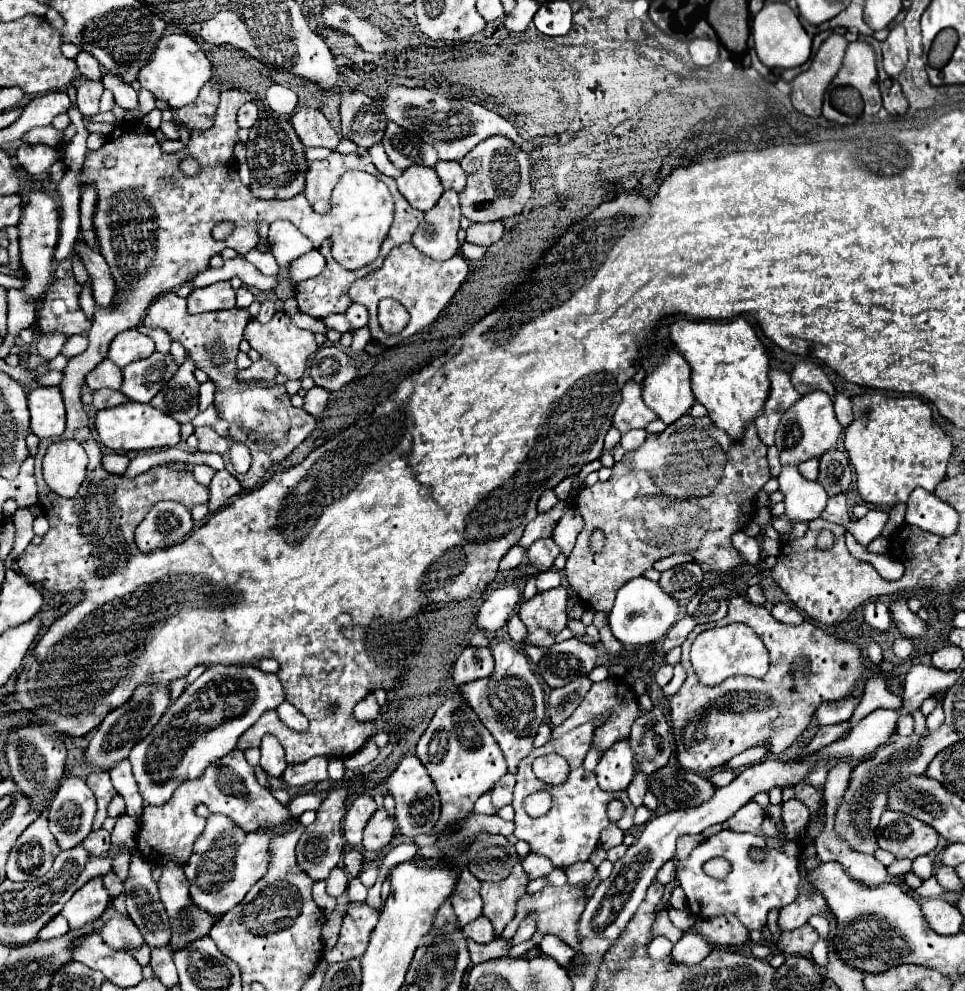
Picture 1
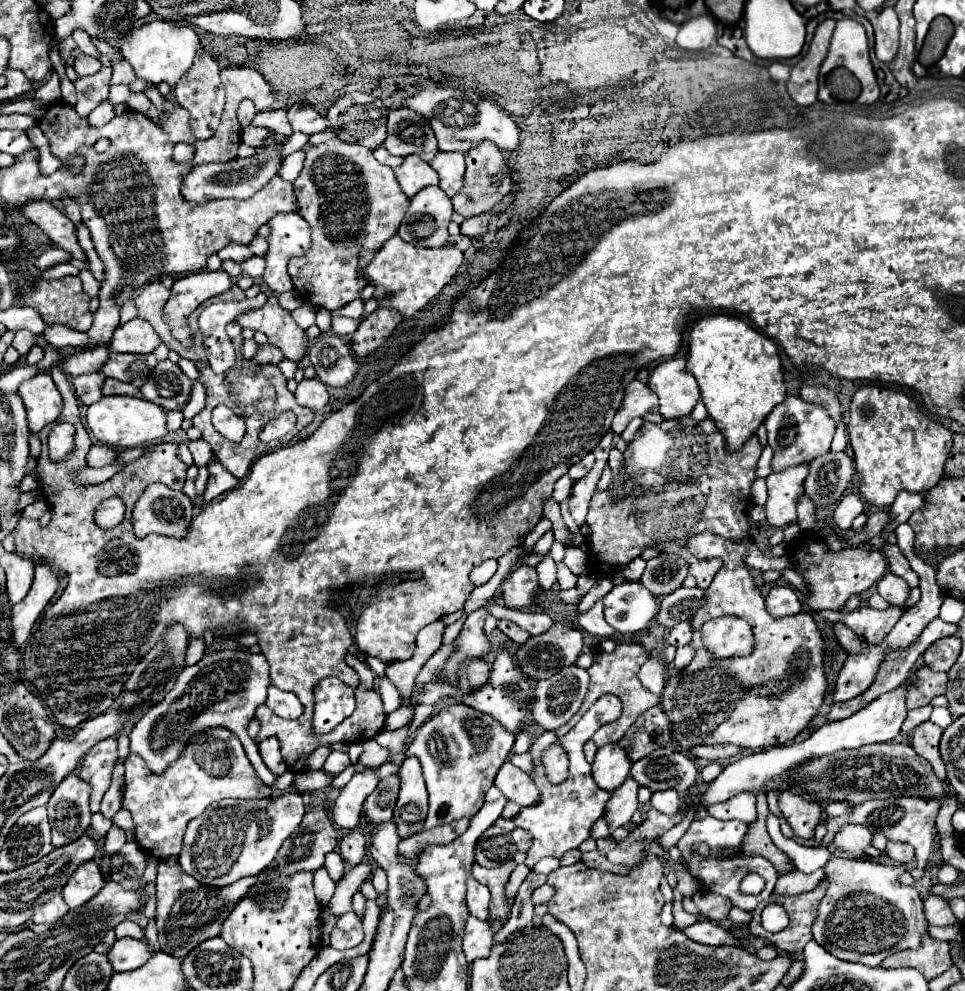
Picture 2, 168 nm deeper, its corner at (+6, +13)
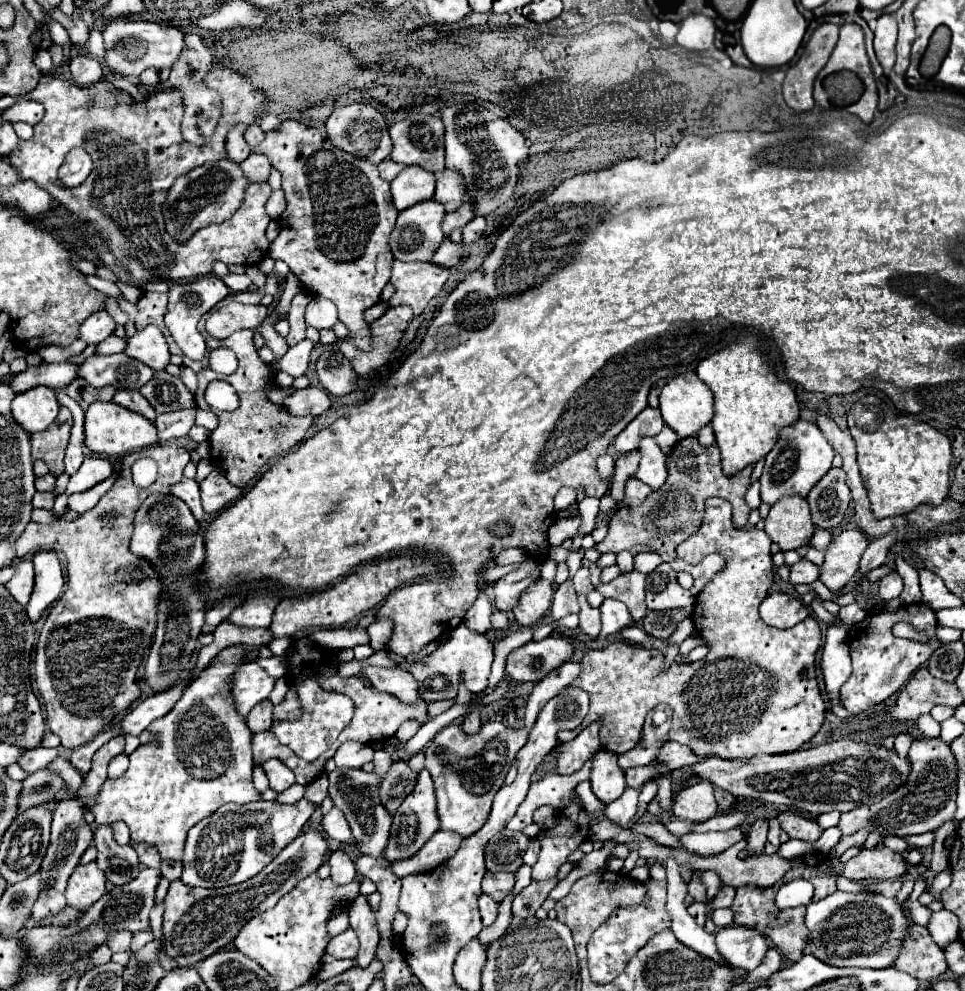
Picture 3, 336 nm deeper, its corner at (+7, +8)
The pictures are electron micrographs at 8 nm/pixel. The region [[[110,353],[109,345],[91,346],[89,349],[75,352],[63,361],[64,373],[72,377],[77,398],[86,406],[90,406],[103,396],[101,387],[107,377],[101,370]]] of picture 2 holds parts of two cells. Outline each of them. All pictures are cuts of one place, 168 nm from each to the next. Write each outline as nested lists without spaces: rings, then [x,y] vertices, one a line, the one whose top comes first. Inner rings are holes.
[[[109,345],[91,346],[89,349],[81,349],[81,351],[75,352],[67,360],[63,361],[64,373],[69,374],[72,378],[98,373],[108,361],[110,353]]]
[[[103,372],[80,375],[71,379],[77,398],[86,406],[90,406],[102,397],[101,387],[107,378]]]

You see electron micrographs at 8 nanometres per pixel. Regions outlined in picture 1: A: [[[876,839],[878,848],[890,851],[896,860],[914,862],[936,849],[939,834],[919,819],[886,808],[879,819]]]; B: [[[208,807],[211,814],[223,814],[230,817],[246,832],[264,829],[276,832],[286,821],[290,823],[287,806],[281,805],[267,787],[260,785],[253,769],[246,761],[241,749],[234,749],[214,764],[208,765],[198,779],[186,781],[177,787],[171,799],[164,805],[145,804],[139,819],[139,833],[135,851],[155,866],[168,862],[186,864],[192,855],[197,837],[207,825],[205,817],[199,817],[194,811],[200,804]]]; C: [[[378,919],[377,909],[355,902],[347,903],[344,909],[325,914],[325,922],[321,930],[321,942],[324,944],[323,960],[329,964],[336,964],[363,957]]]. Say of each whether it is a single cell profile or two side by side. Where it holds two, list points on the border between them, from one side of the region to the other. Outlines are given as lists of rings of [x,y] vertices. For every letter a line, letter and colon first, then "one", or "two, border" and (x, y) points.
A: one
B: one
C: two, border (344, 909), (338, 938), (330, 949), (324, 951)

